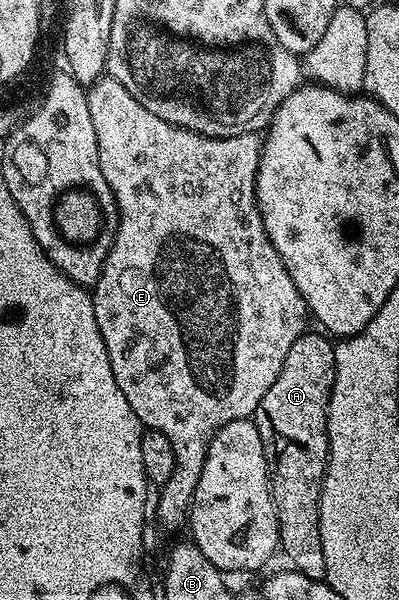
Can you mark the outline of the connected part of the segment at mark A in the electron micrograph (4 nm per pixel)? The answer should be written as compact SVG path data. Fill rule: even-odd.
M307 331L300 335L300 339L296 339L296 343L292 343L288 355L284 358L284 367L280 367L280 375L276 375L276 383L272 383L272 387L268 391L268 395L264 395L260 406L261 416L266 416L268 424L274 427L274 433L278 437L283 437L282 446L278 449L278 458L272 461L272 492L274 494L274 506L276 507L276 519L278 520L278 543L281 552L286 552L286 557L291 561L293 572L303 573L308 579L313 581L325 581L326 568L324 567L324 549L320 543L320 495L322 494L322 480L326 477L326 462L330 460L330 436L326 433L326 410L330 407L330 392L334 386L334 347L335 342L331 340L325 332Z

